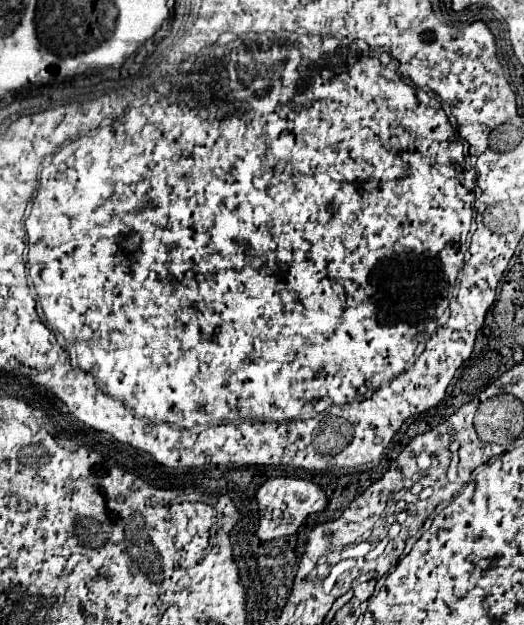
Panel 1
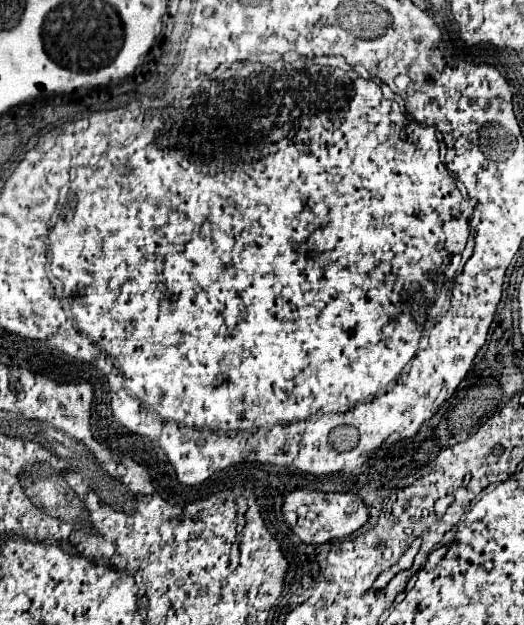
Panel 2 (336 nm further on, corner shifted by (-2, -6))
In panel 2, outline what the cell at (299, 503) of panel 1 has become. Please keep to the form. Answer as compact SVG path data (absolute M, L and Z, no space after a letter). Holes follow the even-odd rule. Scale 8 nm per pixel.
M291 491L281 507L289 529L303 543L325 543L329 539L347 537L367 523L367 507L355 493L323 493L323 491Z

